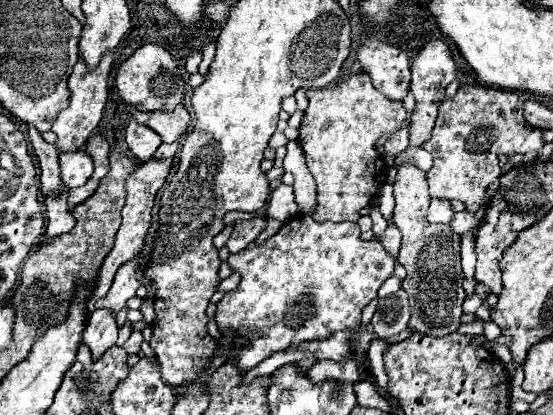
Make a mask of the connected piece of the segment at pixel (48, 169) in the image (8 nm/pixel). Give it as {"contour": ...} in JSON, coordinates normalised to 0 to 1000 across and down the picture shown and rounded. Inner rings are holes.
{"contour":[[[58,299],[51,308],[51,333],[54,333],[61,371],[69,376],[69,390],[72,390],[72,458],[76,458],[80,472],[87,472],[112,443],[112,434],[108,434],[108,386],[105,386],[101,352],[87,347],[76,333],[72,313]]]}

